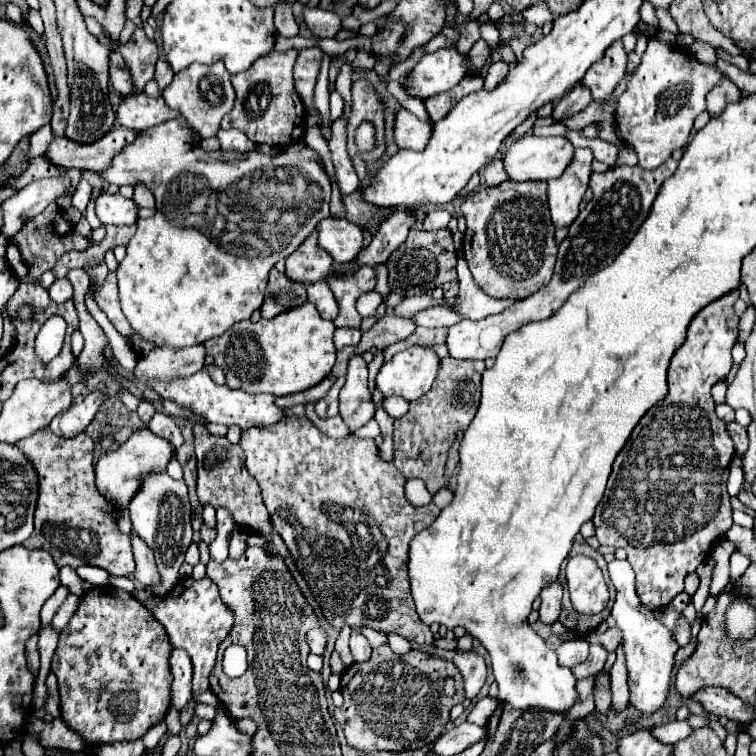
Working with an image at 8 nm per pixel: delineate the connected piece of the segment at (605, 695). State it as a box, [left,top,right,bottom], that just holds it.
[594,673,610,713]

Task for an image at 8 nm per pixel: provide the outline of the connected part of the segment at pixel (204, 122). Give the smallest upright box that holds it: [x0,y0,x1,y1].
[162,65,234,139]

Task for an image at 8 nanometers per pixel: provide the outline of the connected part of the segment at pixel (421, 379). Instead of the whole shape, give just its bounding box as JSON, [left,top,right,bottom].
[376,345,440,403]

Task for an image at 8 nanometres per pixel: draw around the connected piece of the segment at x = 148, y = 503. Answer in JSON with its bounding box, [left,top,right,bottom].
[128,471,192,601]

